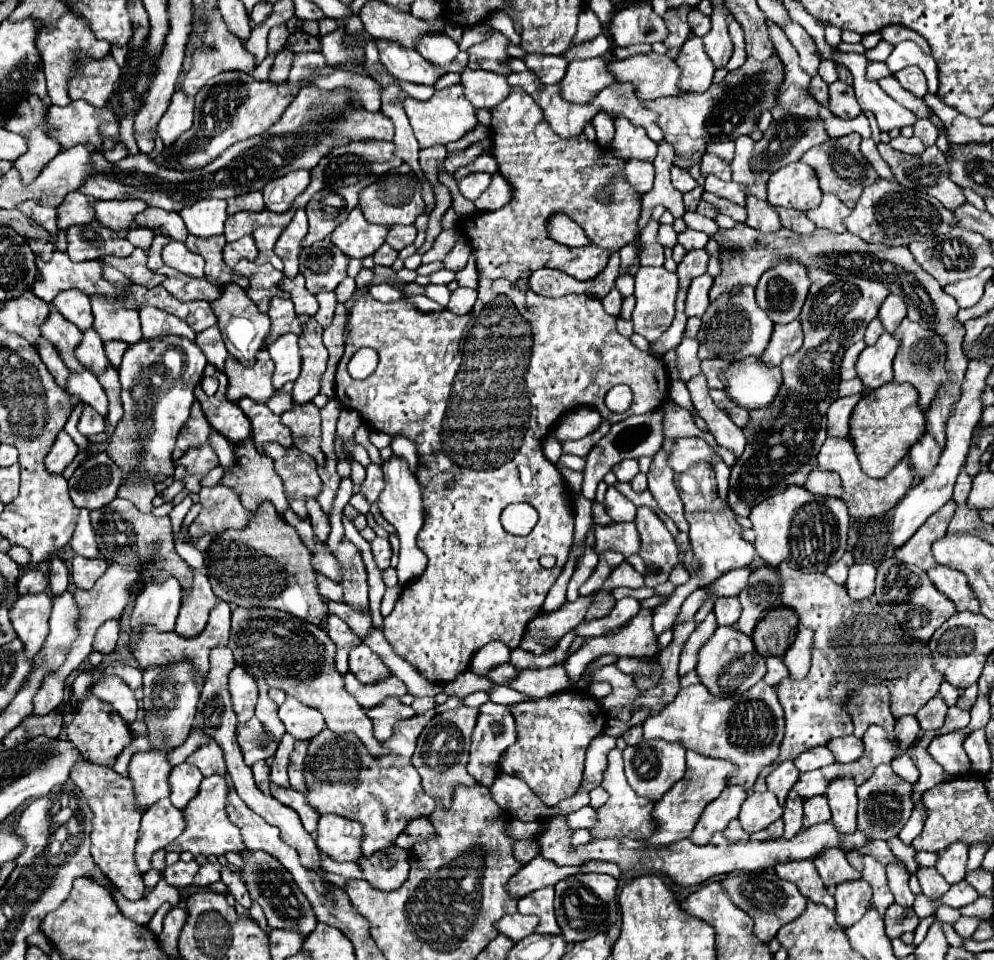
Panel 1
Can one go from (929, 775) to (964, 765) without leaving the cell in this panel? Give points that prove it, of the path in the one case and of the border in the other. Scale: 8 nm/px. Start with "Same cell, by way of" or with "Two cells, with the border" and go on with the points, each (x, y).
Two cells, with the border (936, 736), (931, 741), (928, 752), (943, 767), (945, 773)

